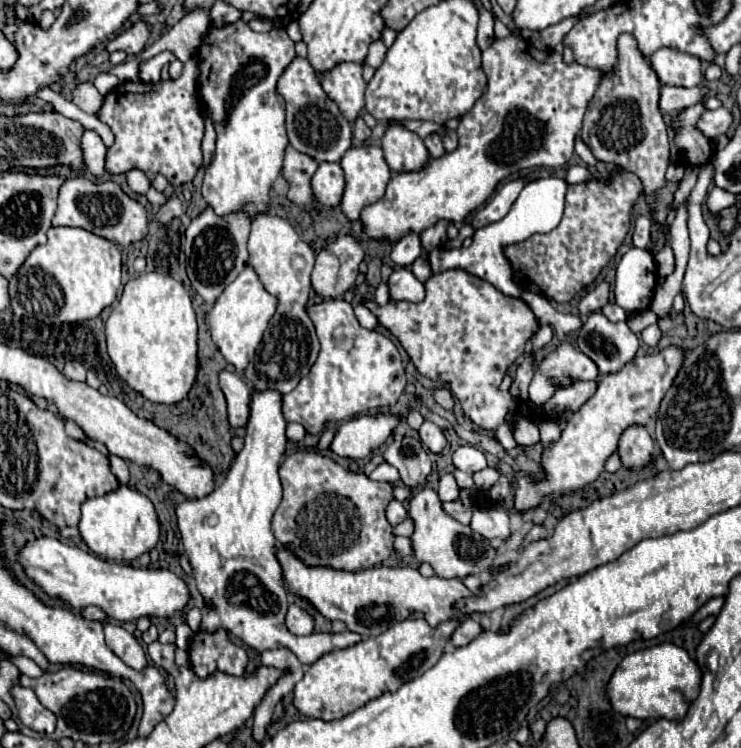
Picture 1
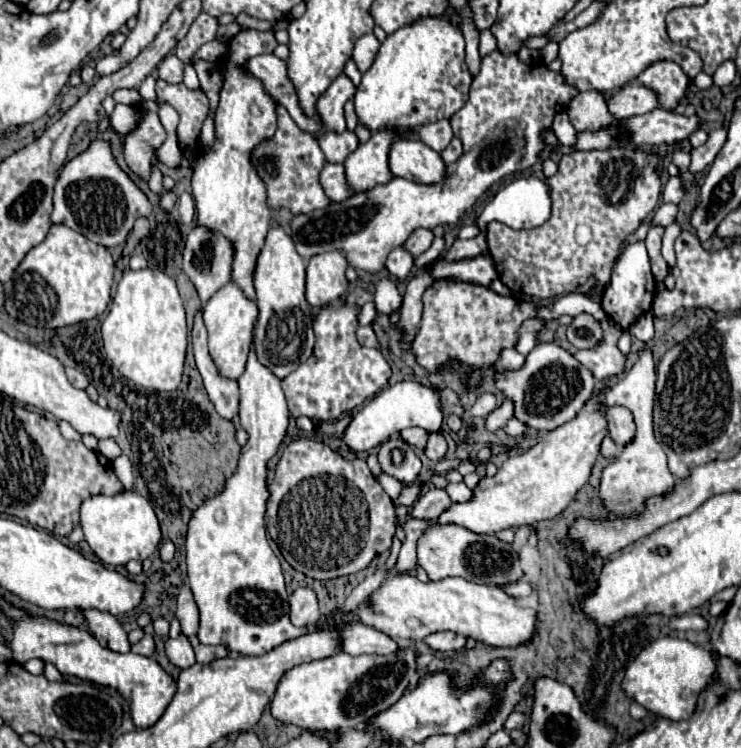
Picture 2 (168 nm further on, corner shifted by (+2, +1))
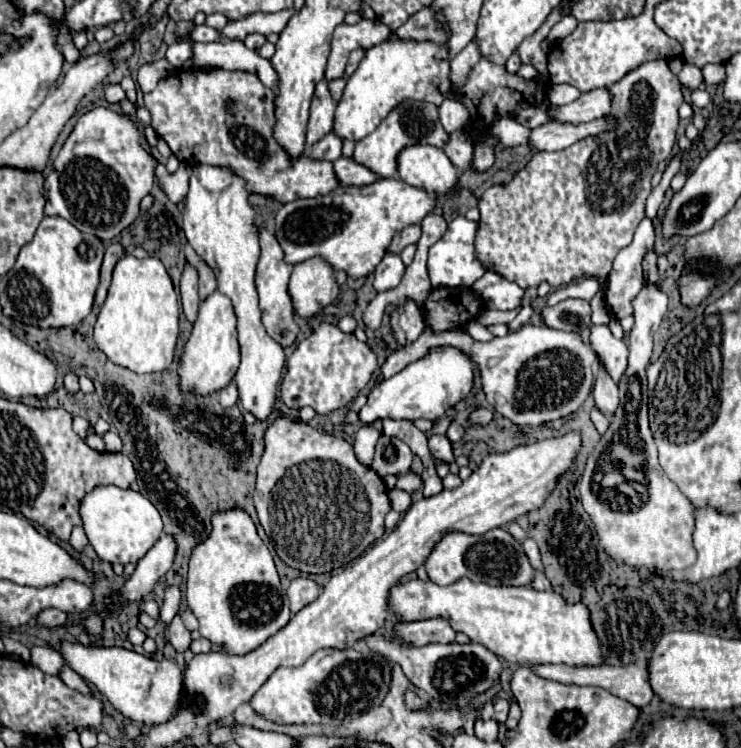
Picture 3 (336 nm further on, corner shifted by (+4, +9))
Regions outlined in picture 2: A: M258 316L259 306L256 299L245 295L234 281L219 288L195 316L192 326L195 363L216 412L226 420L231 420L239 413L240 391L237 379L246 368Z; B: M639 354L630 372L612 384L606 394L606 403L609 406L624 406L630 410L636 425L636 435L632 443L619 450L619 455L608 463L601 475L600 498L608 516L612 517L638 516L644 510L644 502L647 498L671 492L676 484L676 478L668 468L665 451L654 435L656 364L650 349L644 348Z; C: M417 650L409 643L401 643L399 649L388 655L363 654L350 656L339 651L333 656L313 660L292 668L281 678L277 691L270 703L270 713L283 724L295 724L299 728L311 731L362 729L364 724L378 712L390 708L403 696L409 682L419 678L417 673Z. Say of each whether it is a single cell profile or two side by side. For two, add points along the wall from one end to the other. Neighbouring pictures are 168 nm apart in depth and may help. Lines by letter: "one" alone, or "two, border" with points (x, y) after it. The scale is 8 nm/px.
A: two, border (202, 311), (201, 319), (207, 332), (208, 353), (222, 375), (236, 380)
B: one
C: one

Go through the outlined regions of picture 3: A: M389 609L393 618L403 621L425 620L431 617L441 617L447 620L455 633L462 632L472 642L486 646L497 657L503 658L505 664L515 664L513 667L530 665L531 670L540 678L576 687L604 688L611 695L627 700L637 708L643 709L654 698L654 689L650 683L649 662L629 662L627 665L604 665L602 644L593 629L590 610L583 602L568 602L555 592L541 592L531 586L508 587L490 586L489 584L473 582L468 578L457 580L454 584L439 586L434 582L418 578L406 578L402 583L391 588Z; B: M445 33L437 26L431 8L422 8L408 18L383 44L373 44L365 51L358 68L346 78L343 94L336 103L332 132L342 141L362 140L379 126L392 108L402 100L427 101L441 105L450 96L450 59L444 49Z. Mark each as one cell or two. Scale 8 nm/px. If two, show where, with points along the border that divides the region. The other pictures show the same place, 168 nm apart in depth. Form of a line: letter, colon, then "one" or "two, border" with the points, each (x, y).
A: two, border (602, 664), (578, 667), (565, 663), (530, 665)
B: two, border (389, 36), (408, 41), (412, 39), (416, 42), (431, 41), (442, 43)

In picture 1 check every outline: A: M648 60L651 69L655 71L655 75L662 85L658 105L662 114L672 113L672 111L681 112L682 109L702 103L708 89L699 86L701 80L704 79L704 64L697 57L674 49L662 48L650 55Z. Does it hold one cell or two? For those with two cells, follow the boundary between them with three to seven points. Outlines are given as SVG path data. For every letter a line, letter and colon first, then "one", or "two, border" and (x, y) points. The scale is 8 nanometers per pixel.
A: two, border (662, 86), (680, 86), (698, 86)

